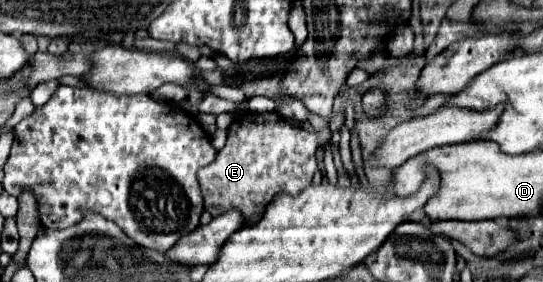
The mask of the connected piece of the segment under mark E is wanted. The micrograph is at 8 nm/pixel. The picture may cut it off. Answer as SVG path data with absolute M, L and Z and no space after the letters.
M246 113L238 117L228 129L228 141L222 151L218 151L208 167L198 171L204 209L210 211L212 217L228 209L238 209L246 217L246 225L258 223L278 193L286 191L296 195L312 181L316 173L314 153L326 145L330 137L330 129L300 131L278 113Z

